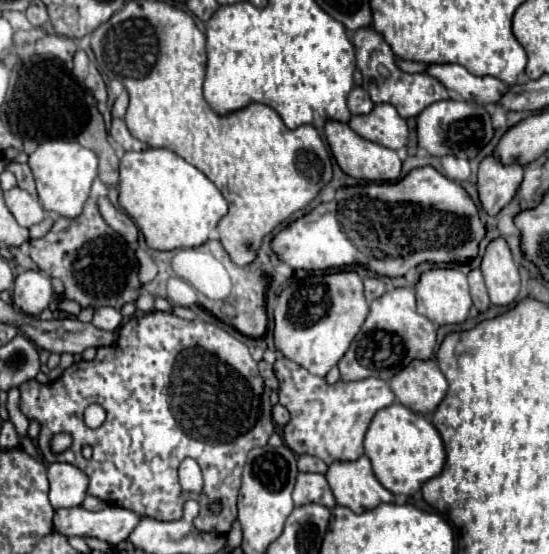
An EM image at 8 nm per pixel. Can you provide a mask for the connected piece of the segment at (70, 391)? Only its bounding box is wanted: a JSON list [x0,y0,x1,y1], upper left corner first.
[20,312,274,532]

